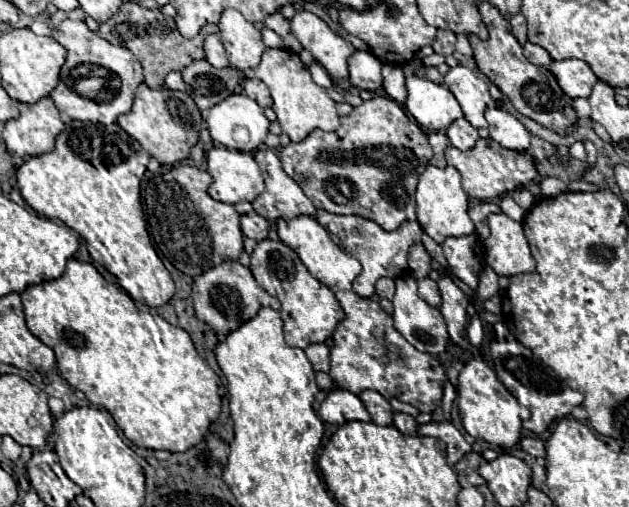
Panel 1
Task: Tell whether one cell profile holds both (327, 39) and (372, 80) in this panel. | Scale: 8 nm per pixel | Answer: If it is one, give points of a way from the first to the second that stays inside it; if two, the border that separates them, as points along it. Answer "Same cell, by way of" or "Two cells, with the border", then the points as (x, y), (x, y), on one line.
Two cells, with the border (348, 79), (350, 75), (348, 68), (348, 60), (351, 58), (351, 55), (353, 55), (353, 53), (355, 53), (356, 51)

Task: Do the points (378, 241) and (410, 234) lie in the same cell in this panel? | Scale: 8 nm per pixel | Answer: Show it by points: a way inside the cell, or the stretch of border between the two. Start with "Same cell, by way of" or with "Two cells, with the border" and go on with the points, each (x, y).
Same cell, by way of (394, 238)

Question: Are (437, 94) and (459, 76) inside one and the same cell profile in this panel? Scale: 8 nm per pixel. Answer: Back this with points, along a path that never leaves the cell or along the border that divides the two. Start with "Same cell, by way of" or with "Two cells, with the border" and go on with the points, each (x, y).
Two cells, with the border (444, 84), (455, 95), (455, 99), (461, 105), (464, 118)

